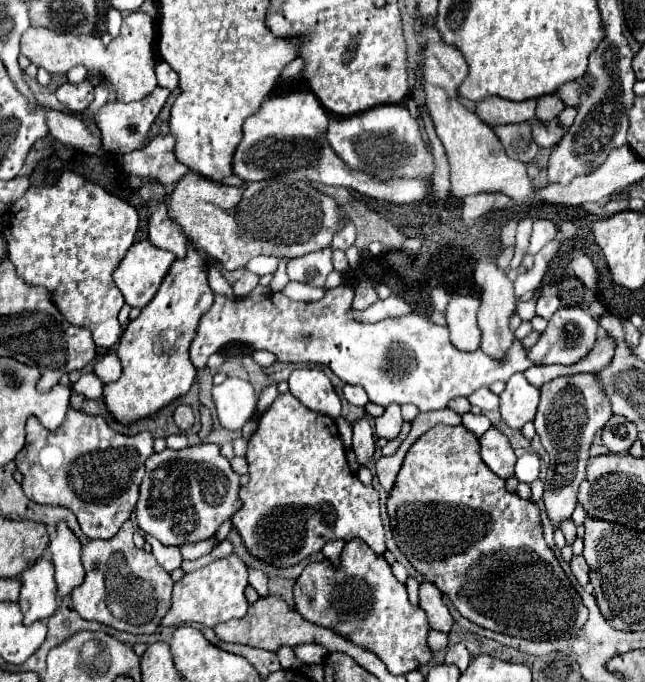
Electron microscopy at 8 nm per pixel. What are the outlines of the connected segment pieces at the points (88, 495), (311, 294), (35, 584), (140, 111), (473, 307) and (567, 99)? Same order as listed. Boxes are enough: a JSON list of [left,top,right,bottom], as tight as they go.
[[16,408,154,538],[280,282,328,300],[18,558,56,624],[96,86,168,154],[446,293,482,352],[560,78,582,106]]

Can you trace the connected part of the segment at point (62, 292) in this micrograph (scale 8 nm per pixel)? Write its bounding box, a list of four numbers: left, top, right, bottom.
[2,170,138,348]

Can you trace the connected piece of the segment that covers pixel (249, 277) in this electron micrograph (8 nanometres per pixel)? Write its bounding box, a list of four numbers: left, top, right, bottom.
[232,272,260,296]

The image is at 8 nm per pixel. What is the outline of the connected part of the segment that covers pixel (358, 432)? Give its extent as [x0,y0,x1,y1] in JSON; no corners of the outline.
[352,418,376,468]

